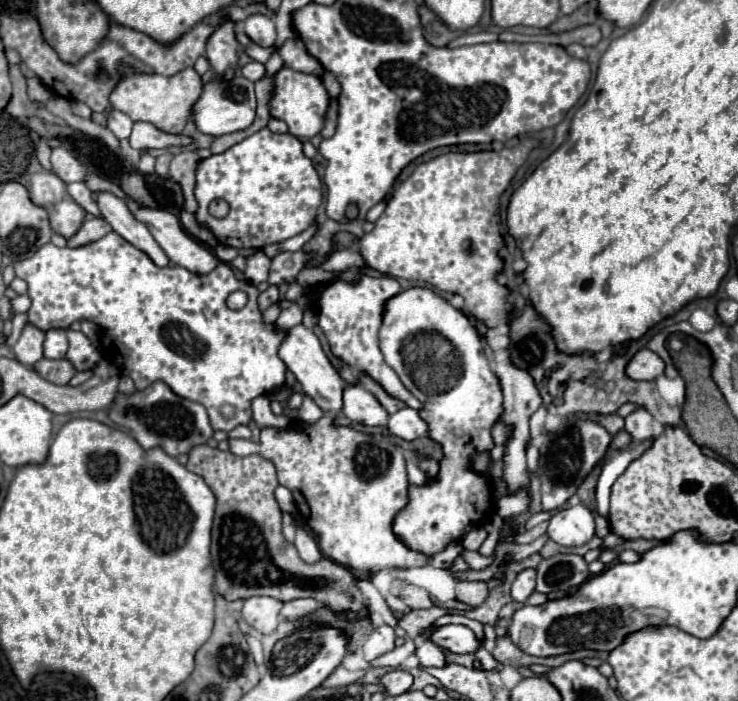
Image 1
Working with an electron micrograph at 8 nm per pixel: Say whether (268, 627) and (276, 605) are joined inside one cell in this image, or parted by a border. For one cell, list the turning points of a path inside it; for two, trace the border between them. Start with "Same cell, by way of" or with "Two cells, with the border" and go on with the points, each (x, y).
Same cell, by way of (271, 616)

